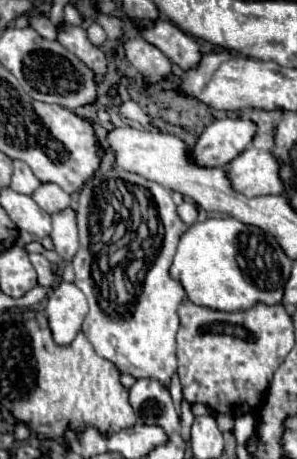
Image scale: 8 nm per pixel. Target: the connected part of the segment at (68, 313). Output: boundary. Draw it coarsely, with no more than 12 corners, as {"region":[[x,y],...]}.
{"region":[[61,282],[47,302],[57,344],[71,344],[87,314],[87,298]]}

